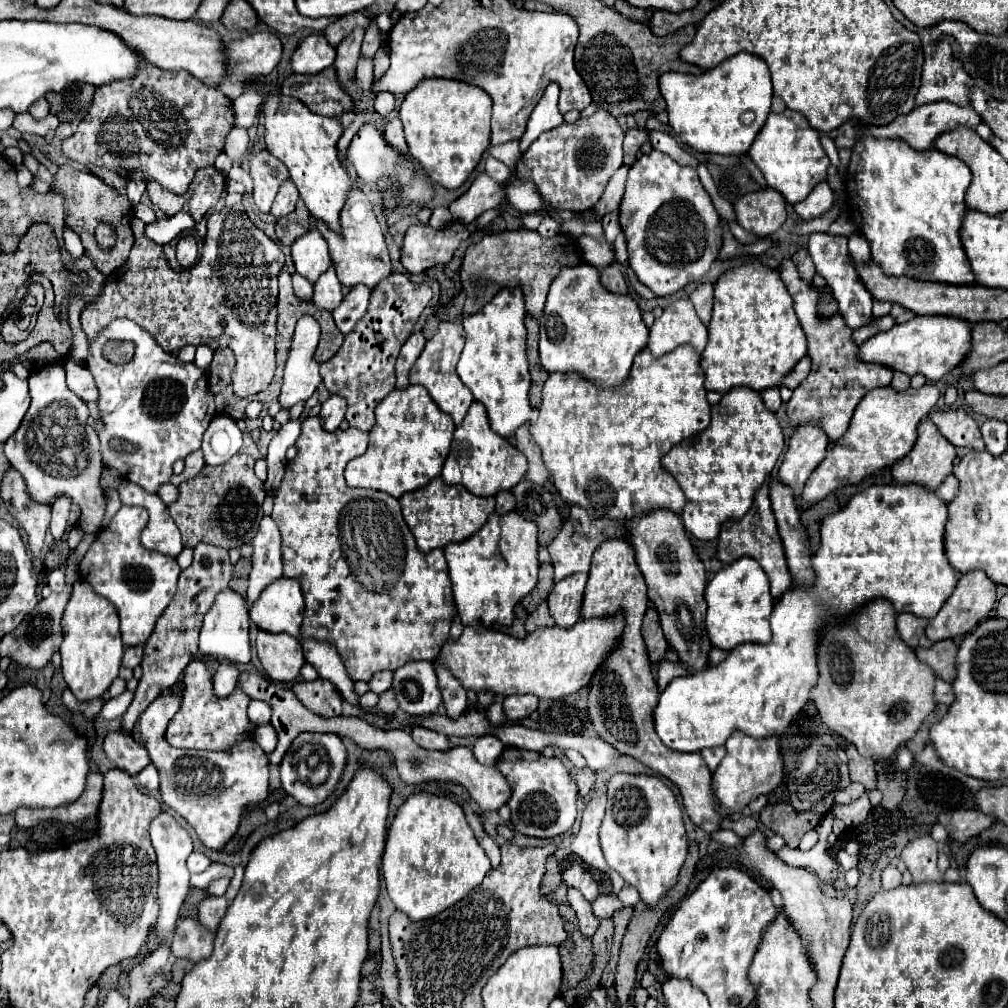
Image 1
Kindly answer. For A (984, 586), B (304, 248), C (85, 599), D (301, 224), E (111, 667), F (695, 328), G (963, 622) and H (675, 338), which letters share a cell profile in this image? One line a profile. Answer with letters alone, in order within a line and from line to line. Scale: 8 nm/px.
A G
B
C E
D
F H

